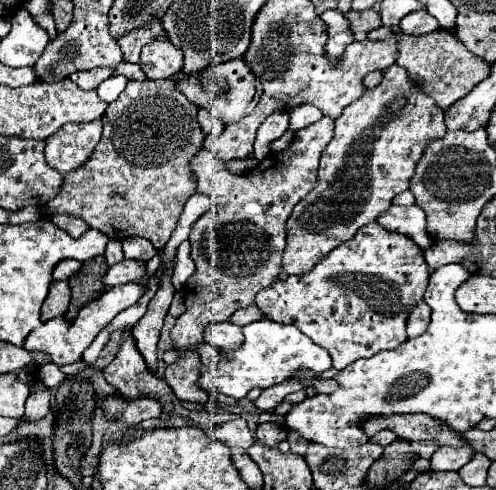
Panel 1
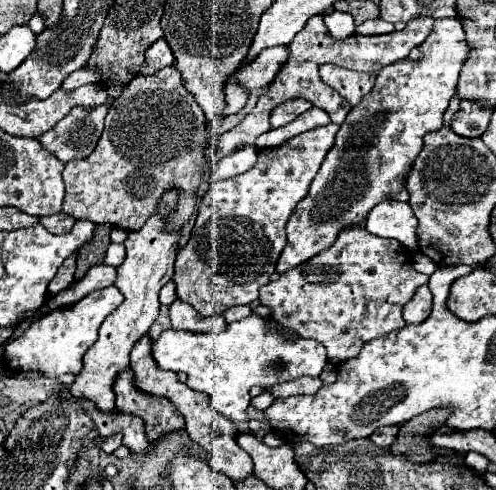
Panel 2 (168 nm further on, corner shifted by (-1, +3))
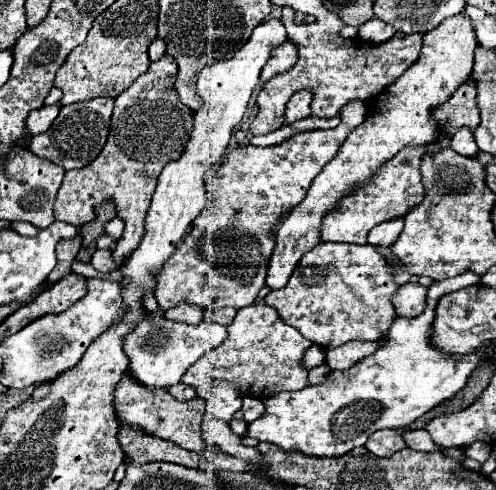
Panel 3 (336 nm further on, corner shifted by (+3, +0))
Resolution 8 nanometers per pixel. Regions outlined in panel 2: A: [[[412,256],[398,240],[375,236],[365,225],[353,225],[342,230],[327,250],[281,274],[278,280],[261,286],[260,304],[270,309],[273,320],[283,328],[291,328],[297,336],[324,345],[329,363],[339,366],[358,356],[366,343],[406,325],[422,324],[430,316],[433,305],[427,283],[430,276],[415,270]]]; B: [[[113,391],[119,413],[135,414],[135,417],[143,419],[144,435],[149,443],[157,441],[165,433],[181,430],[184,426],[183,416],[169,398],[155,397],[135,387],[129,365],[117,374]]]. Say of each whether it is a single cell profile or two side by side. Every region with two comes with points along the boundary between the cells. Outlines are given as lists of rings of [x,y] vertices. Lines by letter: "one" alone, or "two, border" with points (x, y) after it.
A: two, border (427, 283), (423, 283), (403, 306), (402, 316), (406, 324)
B: one

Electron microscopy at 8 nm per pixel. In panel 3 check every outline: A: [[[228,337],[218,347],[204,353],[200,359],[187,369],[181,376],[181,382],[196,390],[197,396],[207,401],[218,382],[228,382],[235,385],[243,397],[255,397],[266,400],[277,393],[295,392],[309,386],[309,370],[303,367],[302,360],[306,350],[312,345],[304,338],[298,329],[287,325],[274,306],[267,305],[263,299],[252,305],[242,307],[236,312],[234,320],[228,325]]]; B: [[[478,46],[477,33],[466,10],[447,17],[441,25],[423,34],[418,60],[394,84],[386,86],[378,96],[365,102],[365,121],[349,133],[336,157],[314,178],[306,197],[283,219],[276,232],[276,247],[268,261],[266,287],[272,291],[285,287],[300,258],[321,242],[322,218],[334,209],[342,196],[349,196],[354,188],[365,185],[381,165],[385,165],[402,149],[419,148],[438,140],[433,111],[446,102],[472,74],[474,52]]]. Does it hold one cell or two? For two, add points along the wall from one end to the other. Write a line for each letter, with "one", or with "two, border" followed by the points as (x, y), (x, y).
A: one
B: one

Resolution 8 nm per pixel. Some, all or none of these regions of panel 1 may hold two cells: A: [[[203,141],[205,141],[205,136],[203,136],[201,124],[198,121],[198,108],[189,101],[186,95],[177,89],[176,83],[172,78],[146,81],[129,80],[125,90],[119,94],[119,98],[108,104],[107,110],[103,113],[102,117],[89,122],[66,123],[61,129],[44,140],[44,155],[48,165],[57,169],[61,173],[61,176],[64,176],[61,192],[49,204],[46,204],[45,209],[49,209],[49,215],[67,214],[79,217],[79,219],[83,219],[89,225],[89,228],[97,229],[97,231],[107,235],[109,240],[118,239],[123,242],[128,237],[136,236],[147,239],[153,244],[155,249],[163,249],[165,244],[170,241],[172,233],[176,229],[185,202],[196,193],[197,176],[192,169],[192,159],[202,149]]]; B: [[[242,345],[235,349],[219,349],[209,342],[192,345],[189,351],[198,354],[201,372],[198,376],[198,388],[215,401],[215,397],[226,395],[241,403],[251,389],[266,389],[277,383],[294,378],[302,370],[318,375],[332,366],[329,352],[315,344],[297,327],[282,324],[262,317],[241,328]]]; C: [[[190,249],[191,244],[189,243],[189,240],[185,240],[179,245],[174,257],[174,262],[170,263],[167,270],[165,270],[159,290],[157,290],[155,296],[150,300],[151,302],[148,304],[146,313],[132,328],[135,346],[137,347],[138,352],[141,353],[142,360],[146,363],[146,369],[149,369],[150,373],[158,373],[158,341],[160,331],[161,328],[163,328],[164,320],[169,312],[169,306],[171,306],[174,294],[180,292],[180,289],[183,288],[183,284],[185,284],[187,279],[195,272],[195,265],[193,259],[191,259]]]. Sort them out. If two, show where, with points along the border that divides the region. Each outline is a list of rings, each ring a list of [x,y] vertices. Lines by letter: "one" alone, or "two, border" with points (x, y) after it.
A: two, border (102, 117), (101, 135), (90, 155), (78, 167), (72, 168), (63, 175)
B: one
C: two, border (173, 262), (169, 280), (176, 291)

